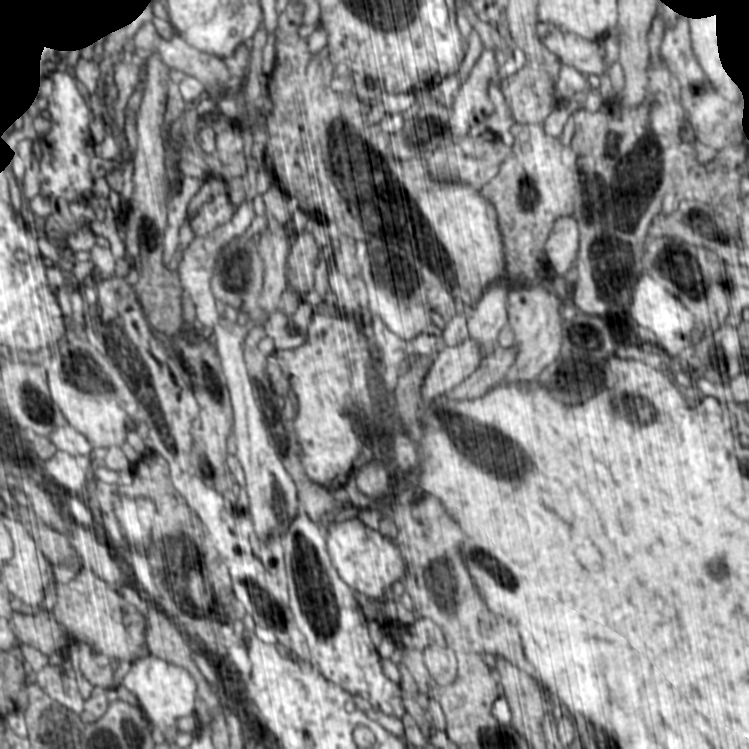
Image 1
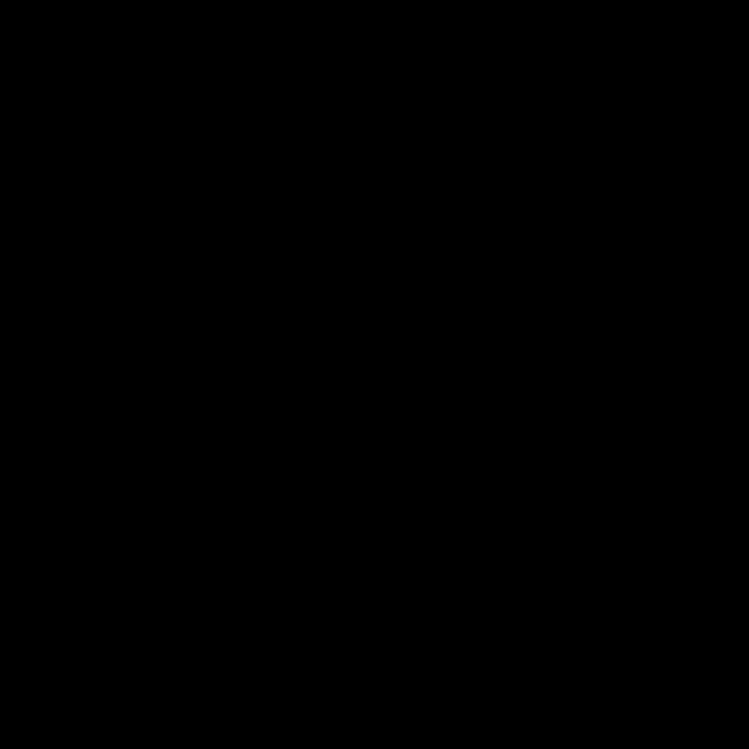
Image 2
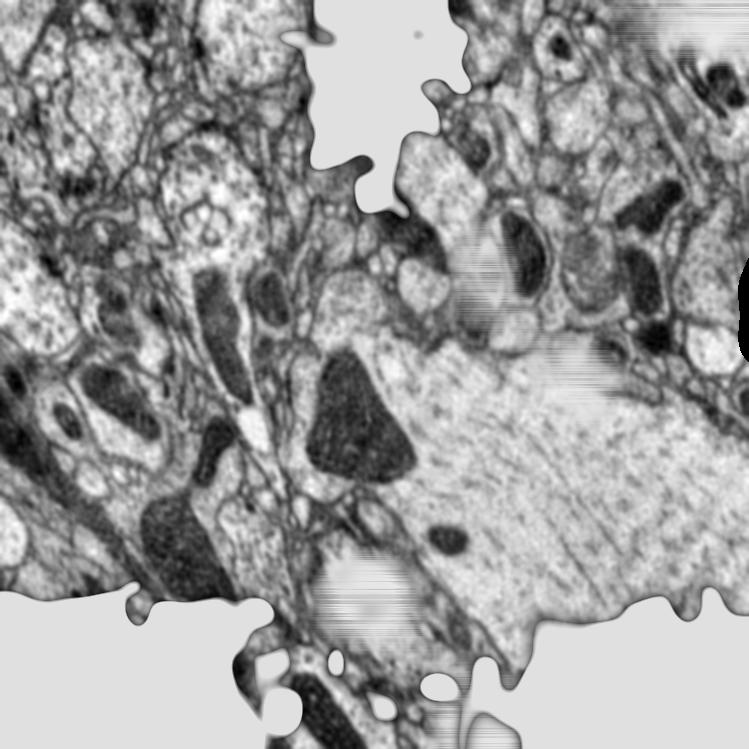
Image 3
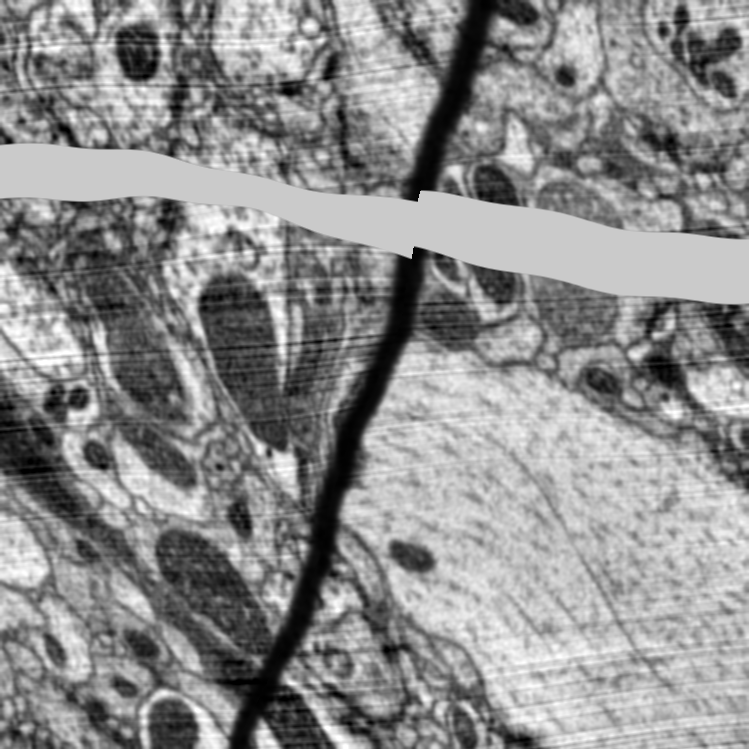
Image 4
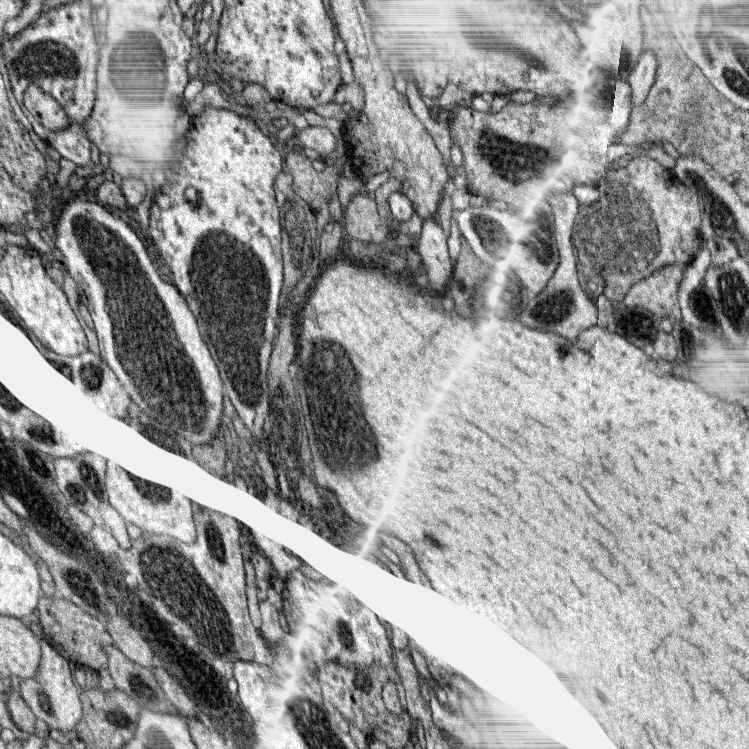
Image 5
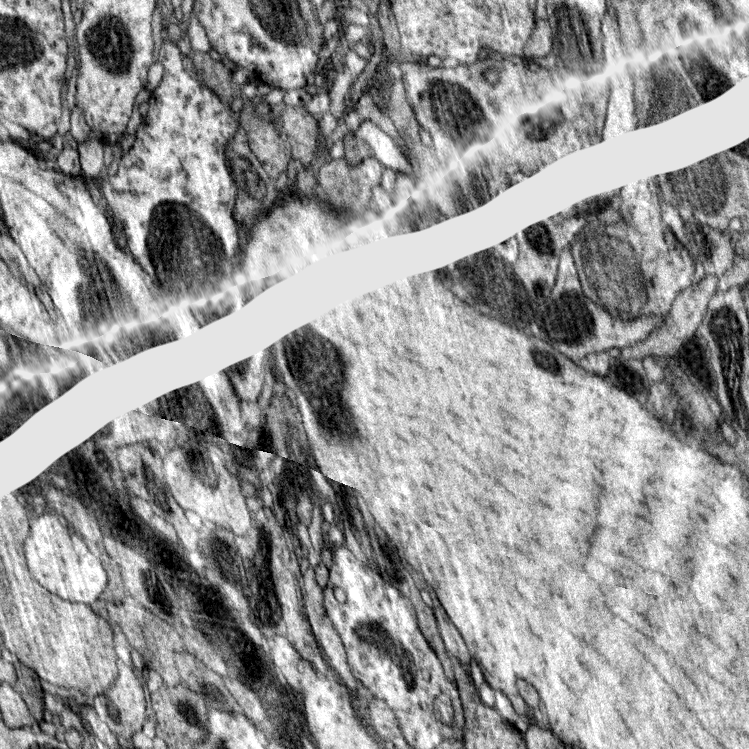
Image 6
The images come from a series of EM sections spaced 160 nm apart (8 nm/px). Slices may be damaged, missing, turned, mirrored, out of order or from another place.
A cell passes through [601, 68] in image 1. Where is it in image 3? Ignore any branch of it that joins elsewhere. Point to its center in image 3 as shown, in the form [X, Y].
[557, 57]

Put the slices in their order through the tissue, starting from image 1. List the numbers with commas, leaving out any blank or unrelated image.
1, 3, 4, 5, 6

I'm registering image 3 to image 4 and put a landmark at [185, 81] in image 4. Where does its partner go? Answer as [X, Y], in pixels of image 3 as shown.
[175, 92]

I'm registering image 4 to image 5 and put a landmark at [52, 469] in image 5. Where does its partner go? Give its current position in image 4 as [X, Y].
[74, 456]

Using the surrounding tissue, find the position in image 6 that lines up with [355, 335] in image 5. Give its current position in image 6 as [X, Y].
[354, 335]

